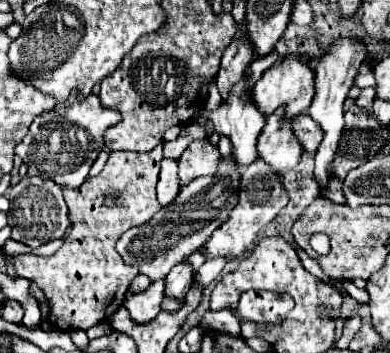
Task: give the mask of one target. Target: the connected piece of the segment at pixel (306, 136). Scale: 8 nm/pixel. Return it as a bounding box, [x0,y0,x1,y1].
[294,114,322,152]

